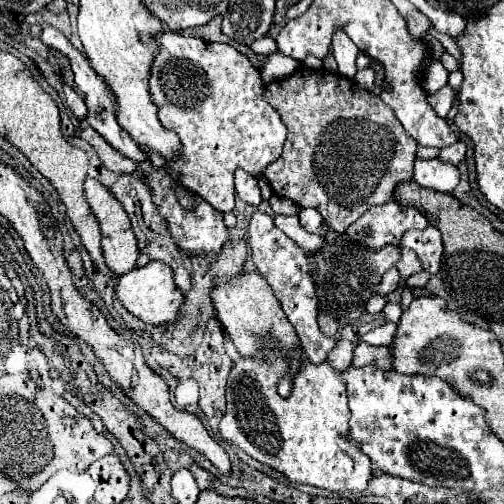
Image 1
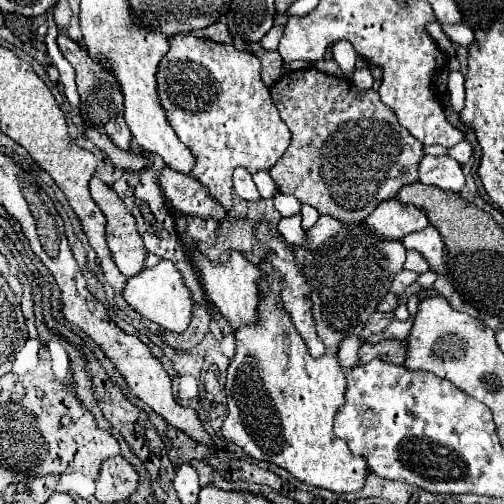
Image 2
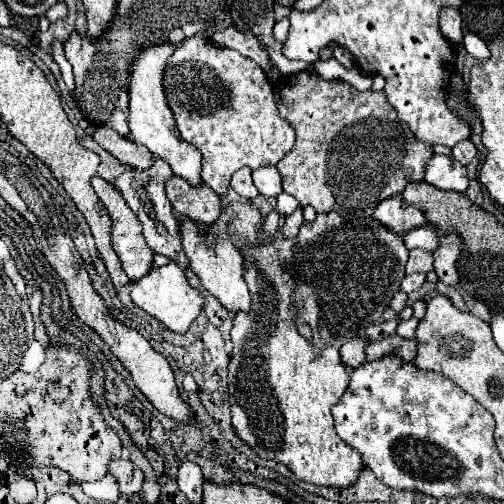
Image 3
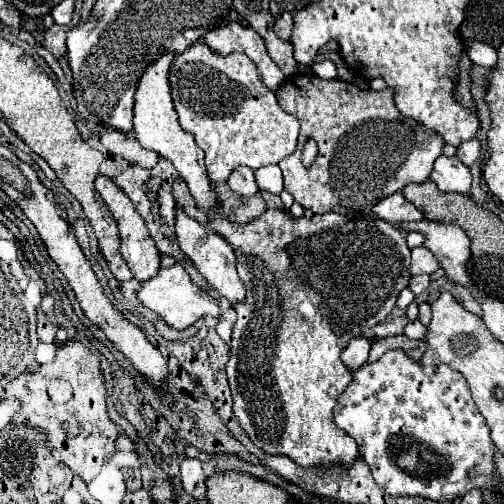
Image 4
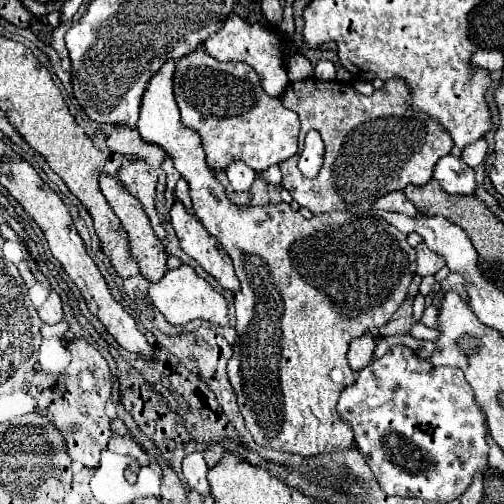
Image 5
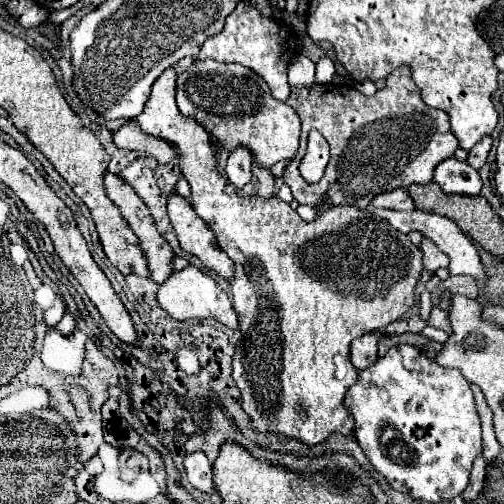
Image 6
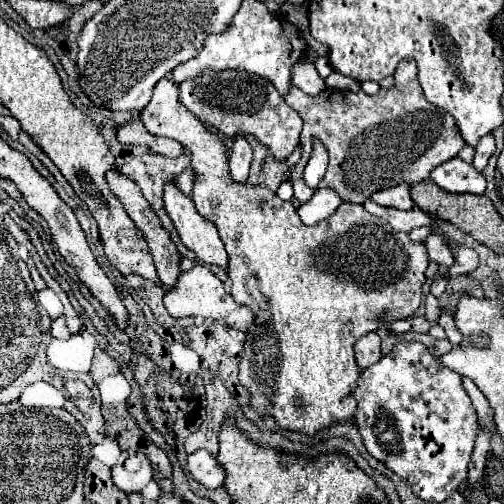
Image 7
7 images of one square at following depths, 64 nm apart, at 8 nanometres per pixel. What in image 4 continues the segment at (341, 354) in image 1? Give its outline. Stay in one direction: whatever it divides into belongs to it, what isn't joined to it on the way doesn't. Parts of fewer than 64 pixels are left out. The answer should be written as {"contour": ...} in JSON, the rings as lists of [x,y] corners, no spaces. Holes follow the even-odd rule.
{"contour":[[[360,336],[360,338],[350,340],[348,346],[346,346],[346,350],[342,352],[342,360],[344,360],[344,364],[346,364],[352,372],[358,370],[362,364],[366,364],[370,348],[372,348],[372,340],[370,340],[370,338]]]}

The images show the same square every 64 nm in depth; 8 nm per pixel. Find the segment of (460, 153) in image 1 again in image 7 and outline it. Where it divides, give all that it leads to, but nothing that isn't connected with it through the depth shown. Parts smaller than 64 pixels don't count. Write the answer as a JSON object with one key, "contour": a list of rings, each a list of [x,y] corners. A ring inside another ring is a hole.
{"contour":[[[488,134],[488,136],[484,136],[484,140],[480,140],[480,144],[476,146],[476,156],[474,156],[472,166],[474,166],[478,172],[482,172],[494,152],[496,152],[496,140],[494,140],[492,134]]]}

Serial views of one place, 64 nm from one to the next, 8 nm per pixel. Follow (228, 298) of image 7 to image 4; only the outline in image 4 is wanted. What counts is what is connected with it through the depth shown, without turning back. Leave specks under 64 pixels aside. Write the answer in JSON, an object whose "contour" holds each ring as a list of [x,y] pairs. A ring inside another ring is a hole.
{"contour":[[[174,264],[172,268],[162,268],[156,278],[146,280],[138,292],[138,298],[144,306],[154,310],[158,316],[162,316],[162,320],[168,326],[172,326],[176,330],[188,328],[198,318],[206,318],[206,316],[218,318],[220,316],[220,302],[214,296],[210,296],[208,292],[204,292],[196,282],[192,282],[192,278],[182,268],[182,264]]]}

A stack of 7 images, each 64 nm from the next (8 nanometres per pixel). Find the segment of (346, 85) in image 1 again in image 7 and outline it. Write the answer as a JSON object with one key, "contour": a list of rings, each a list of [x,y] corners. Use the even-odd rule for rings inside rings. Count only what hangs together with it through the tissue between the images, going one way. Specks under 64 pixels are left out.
{"contour":[[[404,58],[394,72],[394,80],[396,86],[392,90],[380,90],[376,96],[368,96],[364,92],[346,94],[330,88],[326,88],[320,96],[310,96],[294,84],[290,86],[284,100],[304,120],[300,134],[304,154],[290,172],[294,196],[300,200],[300,204],[308,202],[314,194],[314,188],[304,182],[304,168],[312,156],[314,138],[326,146],[330,158],[318,188],[334,188],[340,192],[344,202],[358,204],[362,204],[372,196],[372,192],[380,188],[402,182],[424,182],[436,166],[458,156],[466,142],[456,128],[456,120],[424,98],[418,82],[416,60]]]}

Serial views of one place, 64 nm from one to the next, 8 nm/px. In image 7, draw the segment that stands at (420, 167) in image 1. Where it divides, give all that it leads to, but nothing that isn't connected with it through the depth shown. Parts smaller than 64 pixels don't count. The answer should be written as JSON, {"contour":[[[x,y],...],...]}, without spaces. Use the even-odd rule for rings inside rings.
{"contour":[[[458,156],[440,164],[440,168],[434,168],[430,174],[430,180],[436,182],[442,190],[452,194],[484,194],[486,180],[482,172],[476,172],[472,164],[466,164]]]}

